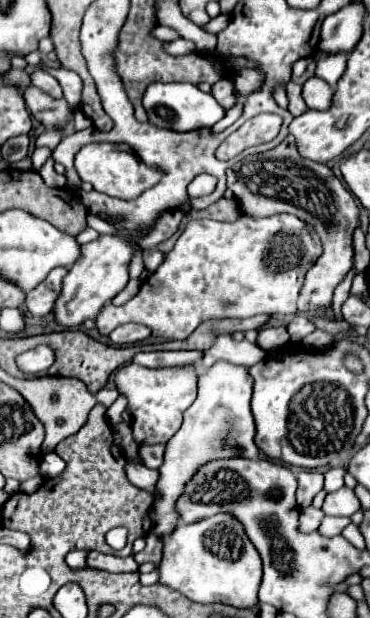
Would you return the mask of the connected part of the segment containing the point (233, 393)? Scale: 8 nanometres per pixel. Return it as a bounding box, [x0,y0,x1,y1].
[150,361,260,537]

